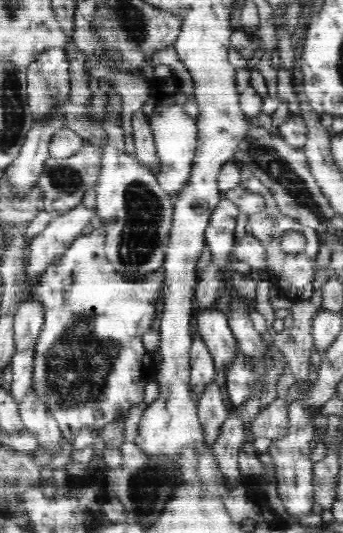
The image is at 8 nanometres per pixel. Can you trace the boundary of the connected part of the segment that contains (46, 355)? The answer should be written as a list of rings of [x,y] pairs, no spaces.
[[[103,228],[77,236],[69,248],[48,265],[34,288],[34,294],[44,305],[44,324],[35,345],[32,386],[40,402],[48,406],[50,415],[56,419],[63,438],[67,440],[74,440],[84,428],[103,429],[106,424],[126,419],[128,410],[143,402],[146,384],[157,380],[159,364],[143,345],[141,336],[151,329],[154,322],[154,302],[160,290],[164,290],[165,270],[161,267],[140,280],[128,280],[116,272],[104,254]]]

